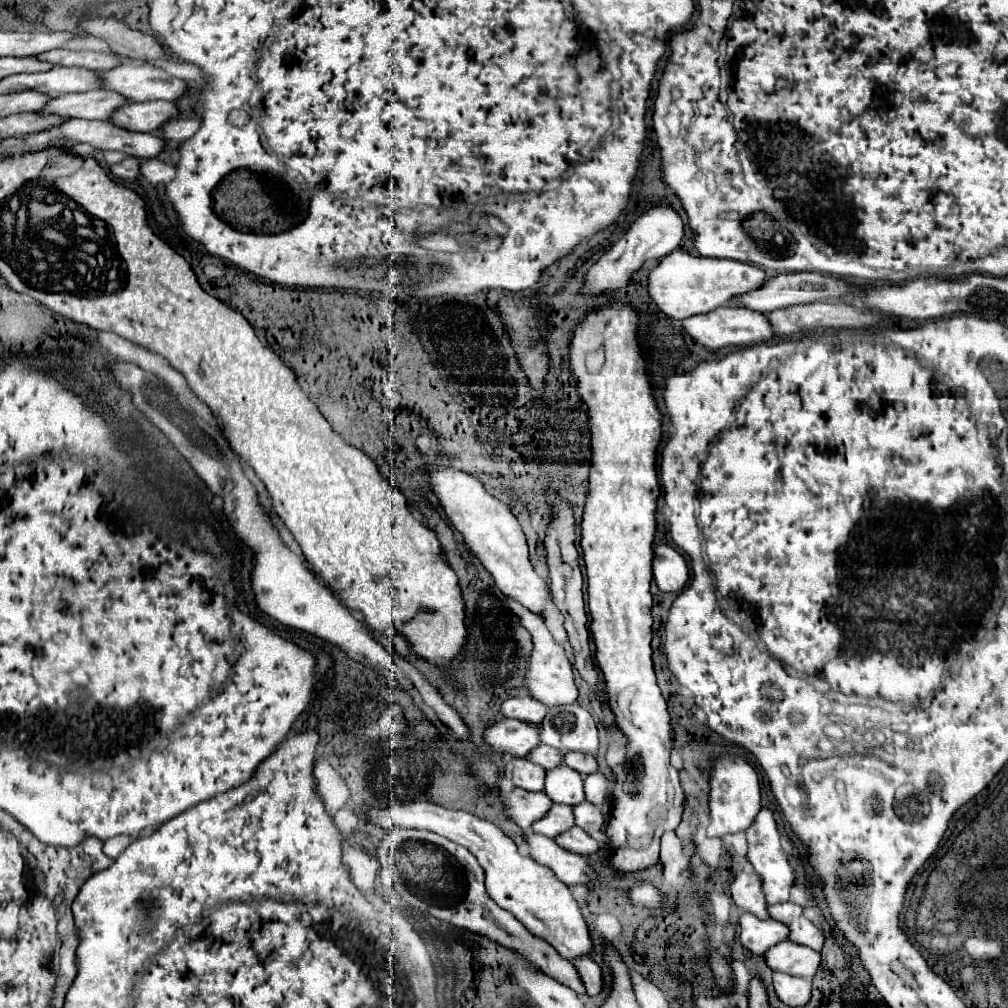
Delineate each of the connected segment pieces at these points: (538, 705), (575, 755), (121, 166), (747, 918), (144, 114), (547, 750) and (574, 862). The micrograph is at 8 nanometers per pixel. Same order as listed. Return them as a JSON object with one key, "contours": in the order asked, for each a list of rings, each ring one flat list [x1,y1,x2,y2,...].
{"contours":[[[518,696,518,698,510,698,502,704,502,714,506,718,516,718,516,720,524,720,524,722,532,722,532,724,540,724,546,716,546,704,542,704,540,700,532,698,532,696]],[[566,752,566,766,574,768,576,772,580,772,580,774,584,774,584,776,598,772,596,756,584,754,584,752]],[[128,156,126,160,110,166,110,170,112,170,112,176,120,180,134,180,140,176,140,164,138,164,138,158,134,156]],[[744,912,740,916,740,942,754,954,764,954,778,942,788,940,790,928,774,918,760,920,752,916,750,912]],[[166,100,130,102,118,108,112,122,134,132,158,132,170,118,178,116,178,106]],[[540,744,538,748,534,748,534,752,530,752,528,758,532,762,544,766,546,770,552,770,552,768,558,768,564,764,564,754,558,748,552,748,546,744]],[[530,834,530,836,526,836,526,840,532,848,534,860,552,868,552,872,564,884,568,884,568,886,570,884,590,884,590,882,600,880,600,876,594,872,594,868,590,866,590,860,586,856,558,848,558,844,552,838,542,836,542,834]]]}

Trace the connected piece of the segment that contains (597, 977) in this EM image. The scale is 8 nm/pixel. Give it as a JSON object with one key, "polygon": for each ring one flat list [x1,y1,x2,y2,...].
{"polygon":[[578,956,576,960,570,960,574,968,578,970,578,976,586,988,588,996,594,996,602,990,602,970,596,962,592,962,588,956]]}

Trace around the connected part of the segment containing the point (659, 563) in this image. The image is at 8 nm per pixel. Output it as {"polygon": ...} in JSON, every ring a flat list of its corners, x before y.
{"polygon":[[654,546,654,580,662,592,682,592,690,580,690,570,684,556,668,546]]}

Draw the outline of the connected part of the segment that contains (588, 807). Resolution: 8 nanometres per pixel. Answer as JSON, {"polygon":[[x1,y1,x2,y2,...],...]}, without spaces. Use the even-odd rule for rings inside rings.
{"polygon":[[586,800,578,806,574,806,574,816,576,816,576,826,580,826,586,832,598,832,604,826,604,816,602,816,600,808]]}

